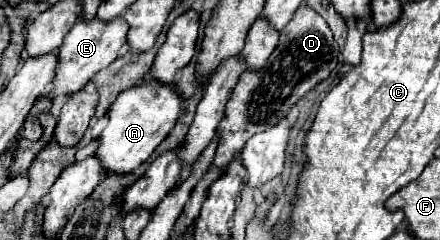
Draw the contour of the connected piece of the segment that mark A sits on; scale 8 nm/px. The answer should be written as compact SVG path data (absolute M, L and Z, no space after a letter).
M148 77L138 87L124 91L108 109L108 125L98 135L94 157L106 173L132 173L148 161L152 151L166 139L182 111L182 99L174 87L160 87Z

